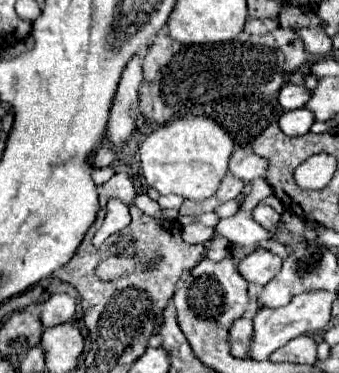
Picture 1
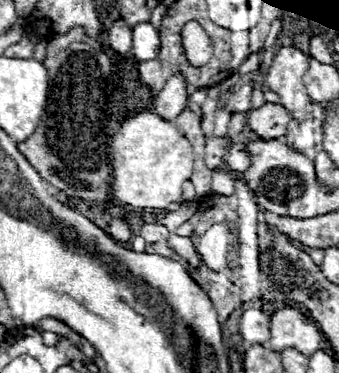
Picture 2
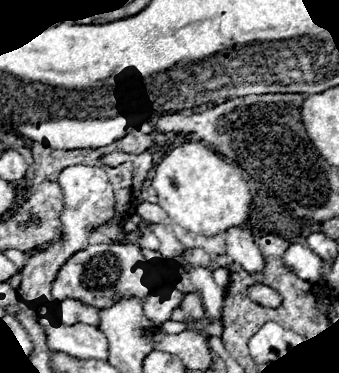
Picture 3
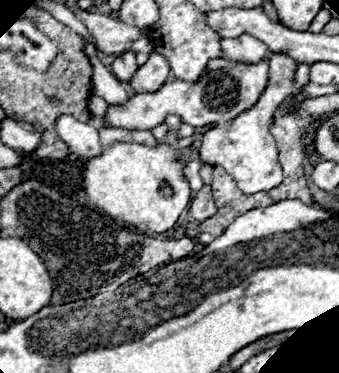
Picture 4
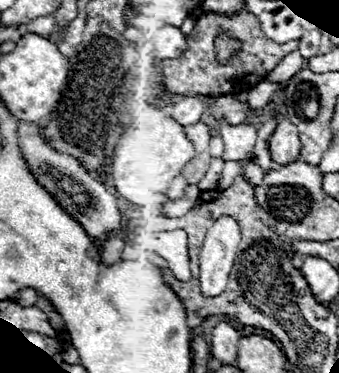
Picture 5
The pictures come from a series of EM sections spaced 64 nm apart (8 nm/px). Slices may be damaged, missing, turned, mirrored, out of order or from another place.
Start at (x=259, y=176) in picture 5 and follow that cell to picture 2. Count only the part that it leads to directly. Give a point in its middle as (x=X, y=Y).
(x=238, y=161)

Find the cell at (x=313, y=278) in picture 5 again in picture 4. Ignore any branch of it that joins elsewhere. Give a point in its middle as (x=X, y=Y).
(x=322, y=73)

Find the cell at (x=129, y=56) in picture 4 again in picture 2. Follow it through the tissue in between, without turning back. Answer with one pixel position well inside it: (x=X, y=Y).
(x=241, y=99)

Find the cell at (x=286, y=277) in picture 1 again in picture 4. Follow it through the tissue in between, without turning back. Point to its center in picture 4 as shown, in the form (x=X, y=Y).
(x=111, y=35)

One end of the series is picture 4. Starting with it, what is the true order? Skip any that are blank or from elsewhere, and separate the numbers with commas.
4, 3, 2, 1, 5

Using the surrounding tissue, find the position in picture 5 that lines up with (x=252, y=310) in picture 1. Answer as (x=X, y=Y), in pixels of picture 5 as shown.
(x=317, y=168)

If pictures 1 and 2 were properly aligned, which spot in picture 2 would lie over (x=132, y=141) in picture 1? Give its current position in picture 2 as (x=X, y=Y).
(x=115, y=209)

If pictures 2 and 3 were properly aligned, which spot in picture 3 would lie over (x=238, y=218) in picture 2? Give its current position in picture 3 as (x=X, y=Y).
(x=102, y=220)

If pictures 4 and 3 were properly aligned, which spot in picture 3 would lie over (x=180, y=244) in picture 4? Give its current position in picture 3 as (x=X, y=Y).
(x=171, y=128)

